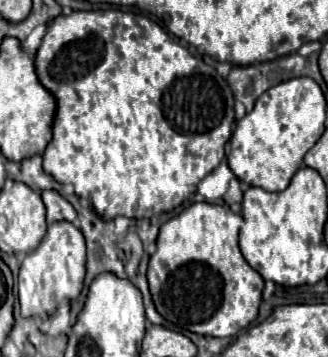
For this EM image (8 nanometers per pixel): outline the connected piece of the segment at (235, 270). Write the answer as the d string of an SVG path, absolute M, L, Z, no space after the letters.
M197 202L161 226L157 238L157 252L149 260L147 278L153 302L165 320L195 334L209 334L221 338L235 336L257 318L263 278L245 262L239 250L237 236L241 224L243 218L231 212L227 206Z

